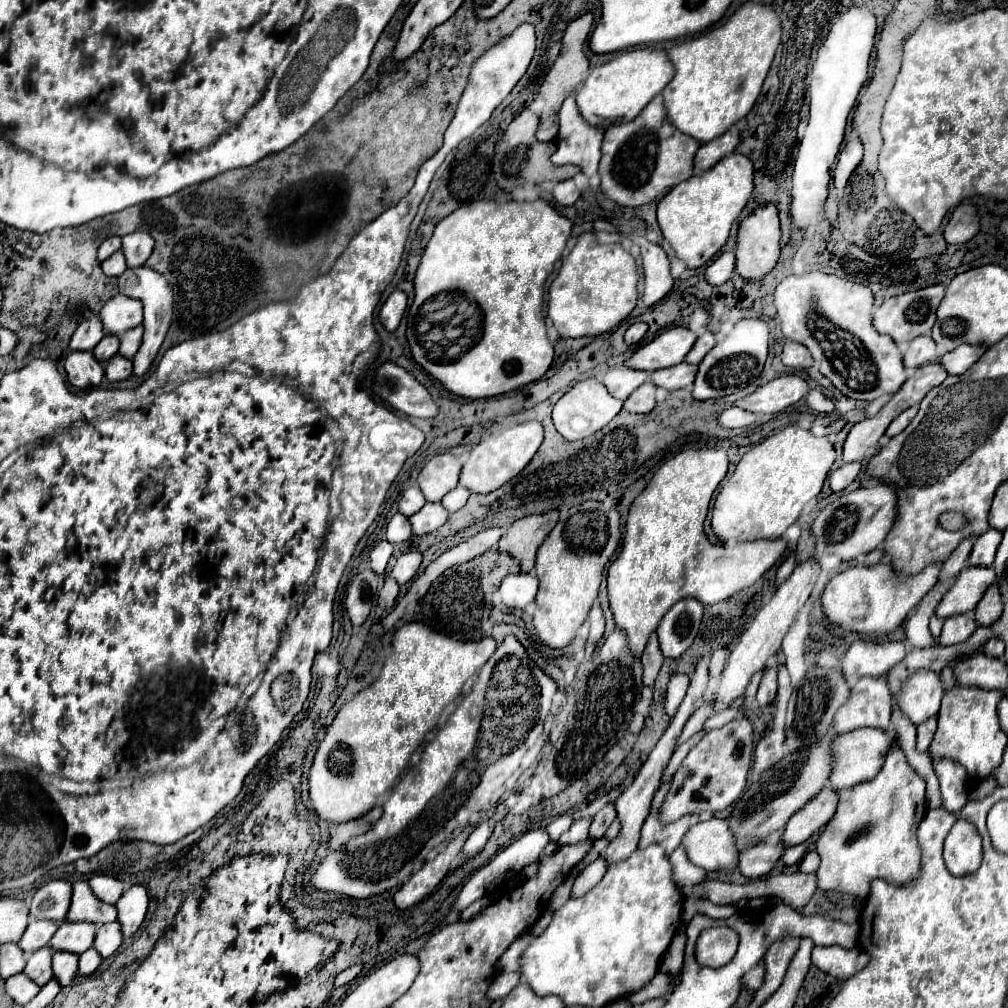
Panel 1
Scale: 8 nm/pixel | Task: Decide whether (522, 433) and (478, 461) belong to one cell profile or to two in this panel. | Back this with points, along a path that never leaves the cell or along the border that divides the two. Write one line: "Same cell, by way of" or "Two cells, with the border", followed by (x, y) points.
Same cell, by way of (503, 452)

